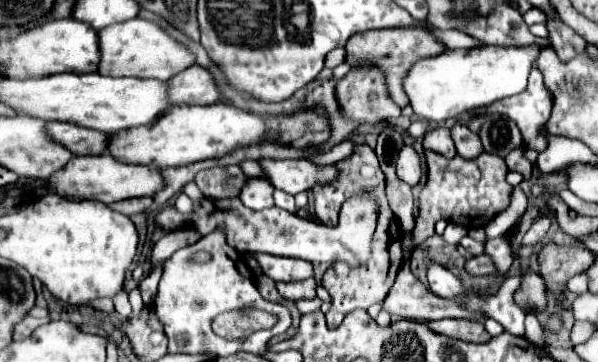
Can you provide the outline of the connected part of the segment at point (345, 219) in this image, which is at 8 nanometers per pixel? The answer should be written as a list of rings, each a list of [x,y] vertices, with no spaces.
[[[355,196],[342,205],[338,226],[324,226],[320,222],[300,218],[276,206],[266,208],[262,212],[254,212],[242,206],[240,198],[234,198],[230,202],[214,202],[206,198],[202,202],[194,202],[194,214],[190,216],[176,212],[174,206],[166,206],[166,210],[156,216],[156,222],[158,226],[170,230],[182,228],[184,224],[192,224],[200,234],[210,234],[220,228],[226,236],[226,242],[238,252],[268,252],[284,258],[300,258],[308,262],[328,264],[346,262],[352,268],[358,268],[370,258],[372,230],[376,228],[376,210],[378,208],[374,206],[372,196]]]

